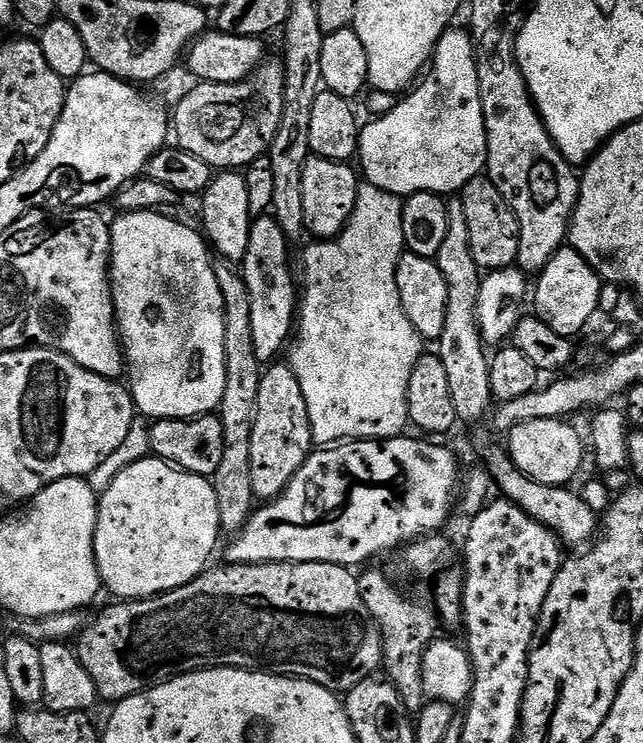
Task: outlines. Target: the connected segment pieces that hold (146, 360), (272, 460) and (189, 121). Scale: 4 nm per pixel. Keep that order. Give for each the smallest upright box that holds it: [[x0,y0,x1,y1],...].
[[110,210,226,420],[250,363,313,502],[174,59,284,170]]

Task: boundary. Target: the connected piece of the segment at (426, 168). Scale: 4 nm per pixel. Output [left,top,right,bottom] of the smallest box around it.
[358,27,480,198]

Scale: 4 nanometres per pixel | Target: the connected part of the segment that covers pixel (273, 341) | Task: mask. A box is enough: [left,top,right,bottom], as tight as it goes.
[242,214,298,362]

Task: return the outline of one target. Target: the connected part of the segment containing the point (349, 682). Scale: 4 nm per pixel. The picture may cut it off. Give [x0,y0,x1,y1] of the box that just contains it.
[74,562,384,702]

